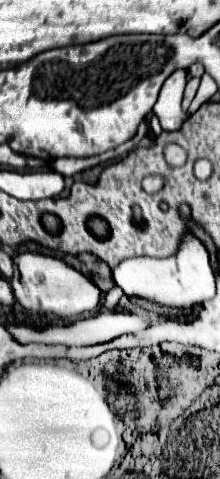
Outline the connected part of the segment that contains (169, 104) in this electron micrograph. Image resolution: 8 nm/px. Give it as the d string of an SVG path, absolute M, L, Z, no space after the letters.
M179 69L177 73L171 73L171 77L161 87L153 113L157 115L163 131L179 131L183 121L187 119L187 113L181 109L185 83L187 83L187 71Z

